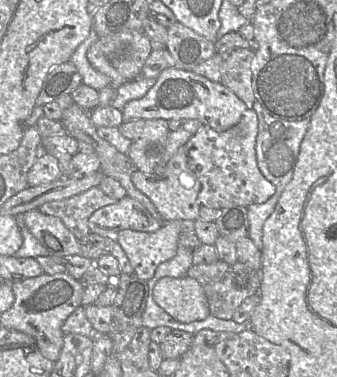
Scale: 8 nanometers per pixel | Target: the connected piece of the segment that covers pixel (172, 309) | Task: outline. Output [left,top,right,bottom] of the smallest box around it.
[153,275,210,323]

